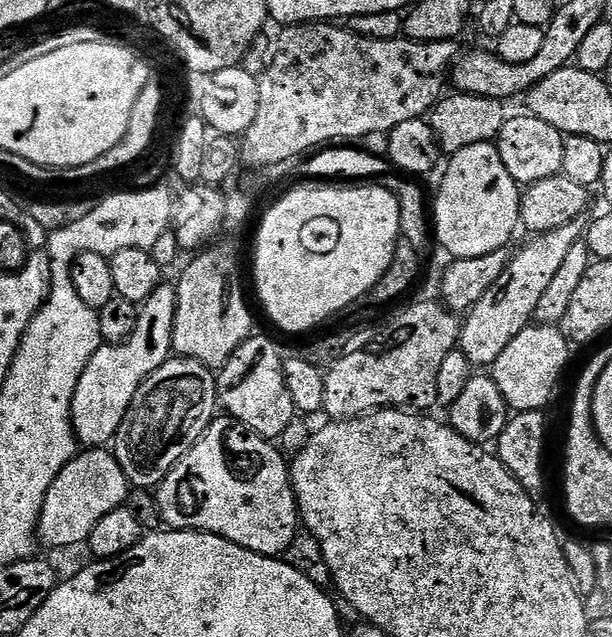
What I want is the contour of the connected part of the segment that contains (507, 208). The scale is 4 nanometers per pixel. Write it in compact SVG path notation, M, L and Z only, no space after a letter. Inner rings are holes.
M495 143L466 146L451 153L452 160L443 169L440 193L434 196L434 236L456 260L482 258L491 252L507 249L516 228L521 227L521 185L510 178Z

